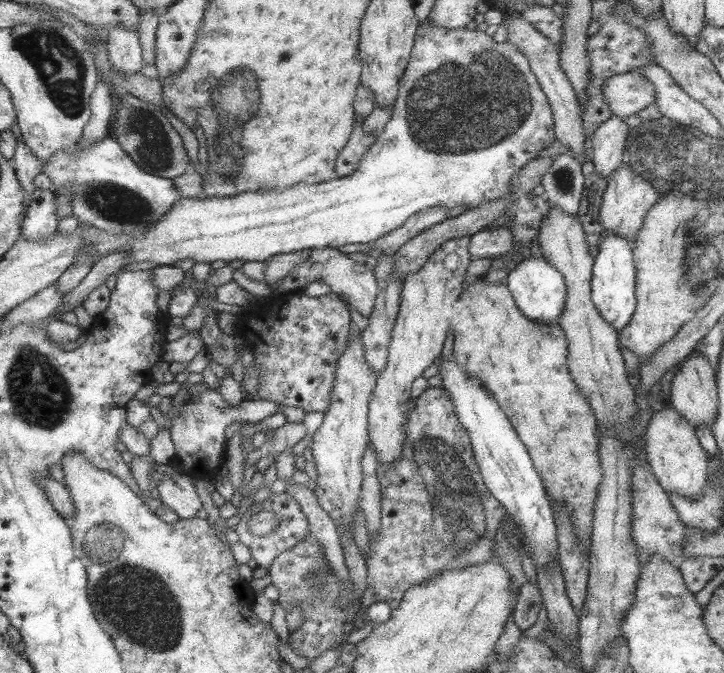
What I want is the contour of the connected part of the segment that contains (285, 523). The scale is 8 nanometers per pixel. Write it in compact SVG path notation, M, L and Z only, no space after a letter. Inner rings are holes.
M285 492L280 495L271 495L261 503L254 503L250 511L245 512L241 521L237 524L236 532L240 536L240 542L250 550L251 557L256 560L257 566L269 570L278 555L284 553L286 550L294 549L298 543L304 540L305 536L307 536L306 534L309 532L309 521L305 513L301 510L301 505ZM263 509L275 512L275 515L279 518L278 526L269 534L270 536L255 537L249 532L248 523L251 519L251 513L258 513Z

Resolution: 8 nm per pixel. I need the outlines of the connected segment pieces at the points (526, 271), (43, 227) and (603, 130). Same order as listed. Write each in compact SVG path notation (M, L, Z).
M528 258L519 262L514 270L510 271L505 281L513 294L518 308L534 322L550 324L559 321L565 311L568 288L565 286L565 278L553 264L542 258Z
M36 189L31 194L31 201L22 219L22 238L42 242L50 238L58 228L57 204L55 191Z
M612 116L590 134L593 144L590 160L596 172L606 180L625 162L627 133L624 120Z

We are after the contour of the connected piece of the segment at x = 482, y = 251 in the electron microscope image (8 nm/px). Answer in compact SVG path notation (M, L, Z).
M506 227L485 228L471 237L470 254L473 260L494 260L500 255L506 257L513 248L513 236Z

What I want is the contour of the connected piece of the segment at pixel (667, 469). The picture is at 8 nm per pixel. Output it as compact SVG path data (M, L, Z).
M671 406L655 412L644 434L647 464L661 486L672 494L692 498L702 492L708 482L708 452L700 443L695 428Z

